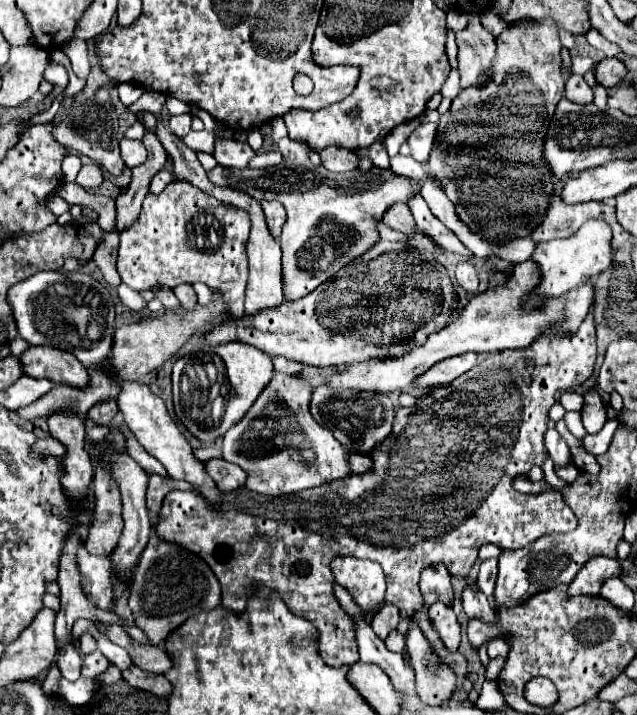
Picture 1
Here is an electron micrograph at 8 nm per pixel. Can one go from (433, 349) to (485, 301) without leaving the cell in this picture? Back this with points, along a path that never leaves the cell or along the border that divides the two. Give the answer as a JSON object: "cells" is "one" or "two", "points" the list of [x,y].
{"cells":"one","points":[[468,320]]}

